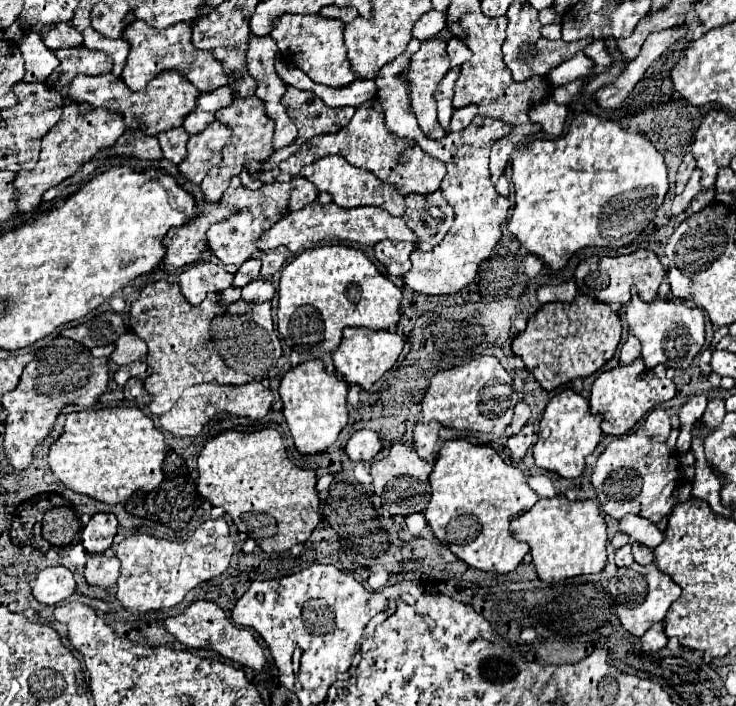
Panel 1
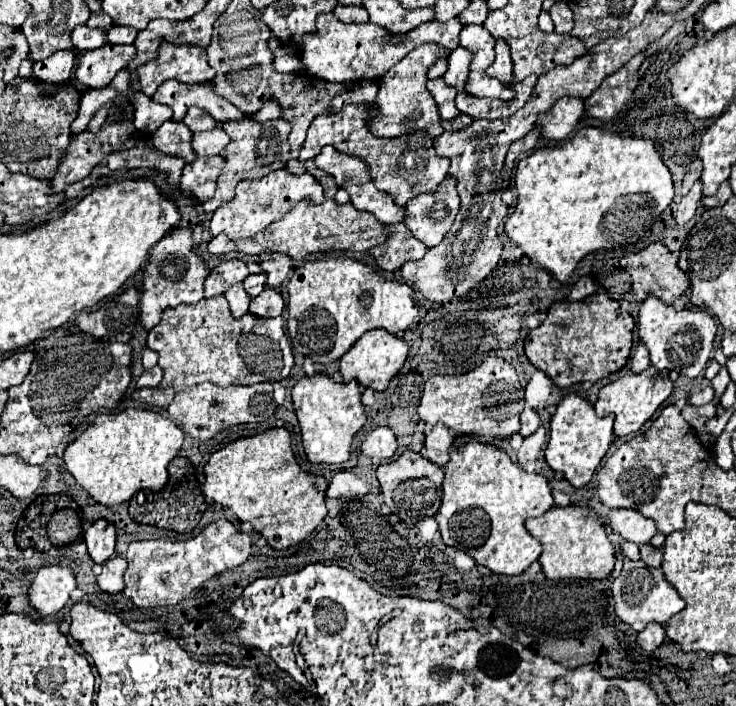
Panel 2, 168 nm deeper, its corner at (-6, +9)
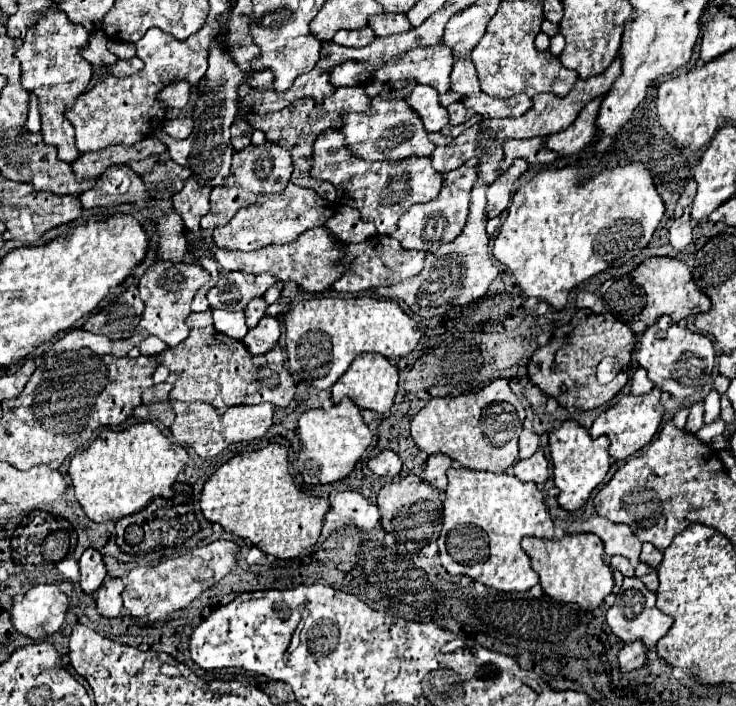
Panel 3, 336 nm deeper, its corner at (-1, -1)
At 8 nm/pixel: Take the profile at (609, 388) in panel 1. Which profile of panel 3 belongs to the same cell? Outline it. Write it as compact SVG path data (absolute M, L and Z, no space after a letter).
M654 388L650 394L644 394L644 396L628 394L618 404L614 404L604 414L600 414L598 420L594 420L594 424L590 428L590 436L592 438L608 436L610 438L610 456L614 460L626 460L626 458L634 456L636 452L640 452L646 444L650 444L650 440L658 432L662 416L664 416L664 408L660 404L658 388Z

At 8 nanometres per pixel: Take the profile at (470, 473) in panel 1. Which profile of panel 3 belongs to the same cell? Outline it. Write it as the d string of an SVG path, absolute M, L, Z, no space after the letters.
M450 468L448 488L444 492L444 524L438 538L440 562L452 576L470 576L488 588L502 592L526 592L536 586L538 574L530 568L530 558L520 550L524 536L536 536L544 540L554 538L554 522L546 510L542 492L534 482L522 482L512 474L494 474L470 468Z

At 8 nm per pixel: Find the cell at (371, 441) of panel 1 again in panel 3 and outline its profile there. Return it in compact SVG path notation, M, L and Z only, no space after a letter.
M382 450L368 462L368 468L378 476L398 476L402 472L402 460L392 450Z

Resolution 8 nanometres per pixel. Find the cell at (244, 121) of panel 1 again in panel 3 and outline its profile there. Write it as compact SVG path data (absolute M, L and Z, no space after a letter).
M266 142L264 146L248 146L242 152L234 152L232 172L224 180L224 186L212 188L212 194L210 194L212 208L200 220L202 230L214 230L214 228L226 226L226 222L230 222L240 208L252 206L256 202L256 198L260 198L264 194L282 192L286 188L286 184L290 182L290 176L292 176L292 160L290 160L290 154L280 144Z

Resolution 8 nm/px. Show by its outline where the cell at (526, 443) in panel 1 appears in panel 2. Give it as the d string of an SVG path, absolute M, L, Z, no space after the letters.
M539 426L535 434L531 434L531 436L527 436L527 438L523 440L523 446L521 446L519 452L517 452L517 460L519 460L519 464L535 462L535 460L543 454L545 442L547 442L547 432L545 432L543 426Z

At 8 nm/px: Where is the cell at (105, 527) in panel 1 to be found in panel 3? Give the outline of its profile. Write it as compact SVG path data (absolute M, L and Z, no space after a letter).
M88 548L80 558L80 588L86 594L94 594L106 576L106 566L102 562L102 554L94 548Z

